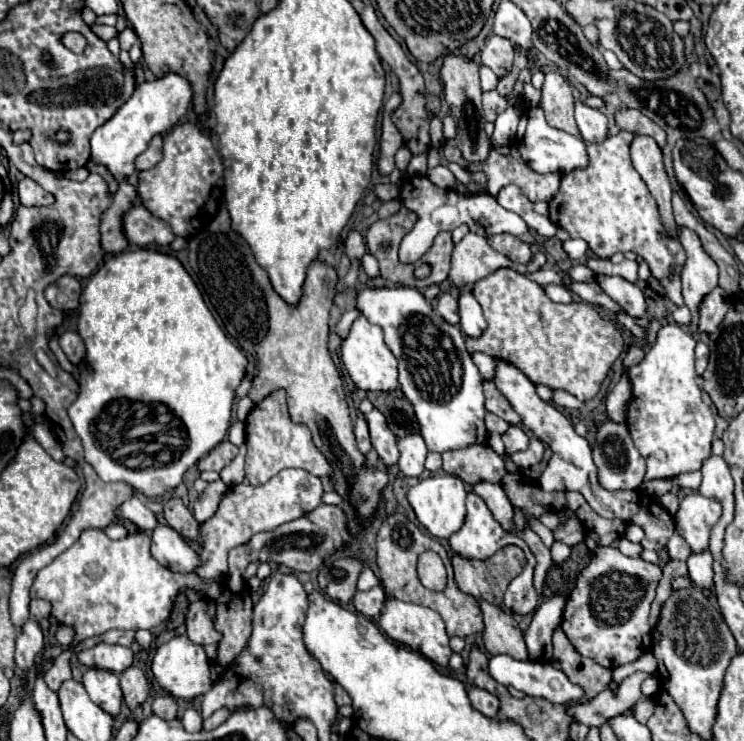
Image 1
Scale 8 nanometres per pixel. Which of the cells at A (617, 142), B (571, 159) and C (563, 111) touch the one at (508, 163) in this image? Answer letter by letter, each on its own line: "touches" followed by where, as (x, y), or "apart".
A: touches (558, 189)
B: touches (531, 168)
C: apart

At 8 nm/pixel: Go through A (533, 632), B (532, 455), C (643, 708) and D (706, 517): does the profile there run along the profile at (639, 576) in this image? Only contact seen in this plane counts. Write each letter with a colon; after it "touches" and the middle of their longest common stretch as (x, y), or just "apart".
A: touches (563, 611)
B: apart
C: apart
D: apart

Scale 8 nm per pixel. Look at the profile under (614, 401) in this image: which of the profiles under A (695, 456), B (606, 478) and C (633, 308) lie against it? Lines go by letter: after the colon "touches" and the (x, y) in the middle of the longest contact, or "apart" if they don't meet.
A: touches (631, 397)
B: touches (616, 420)
C: apart

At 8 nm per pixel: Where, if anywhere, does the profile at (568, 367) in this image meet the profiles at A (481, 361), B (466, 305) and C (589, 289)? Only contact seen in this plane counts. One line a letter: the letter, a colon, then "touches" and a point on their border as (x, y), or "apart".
A: touches (485, 354)
B: touches (483, 317)
C: touches (587, 302)

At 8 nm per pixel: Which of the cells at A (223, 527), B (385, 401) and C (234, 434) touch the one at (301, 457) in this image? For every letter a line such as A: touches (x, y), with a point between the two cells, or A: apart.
A: touches (286, 468)
B: apart
C: touches (244, 433)

